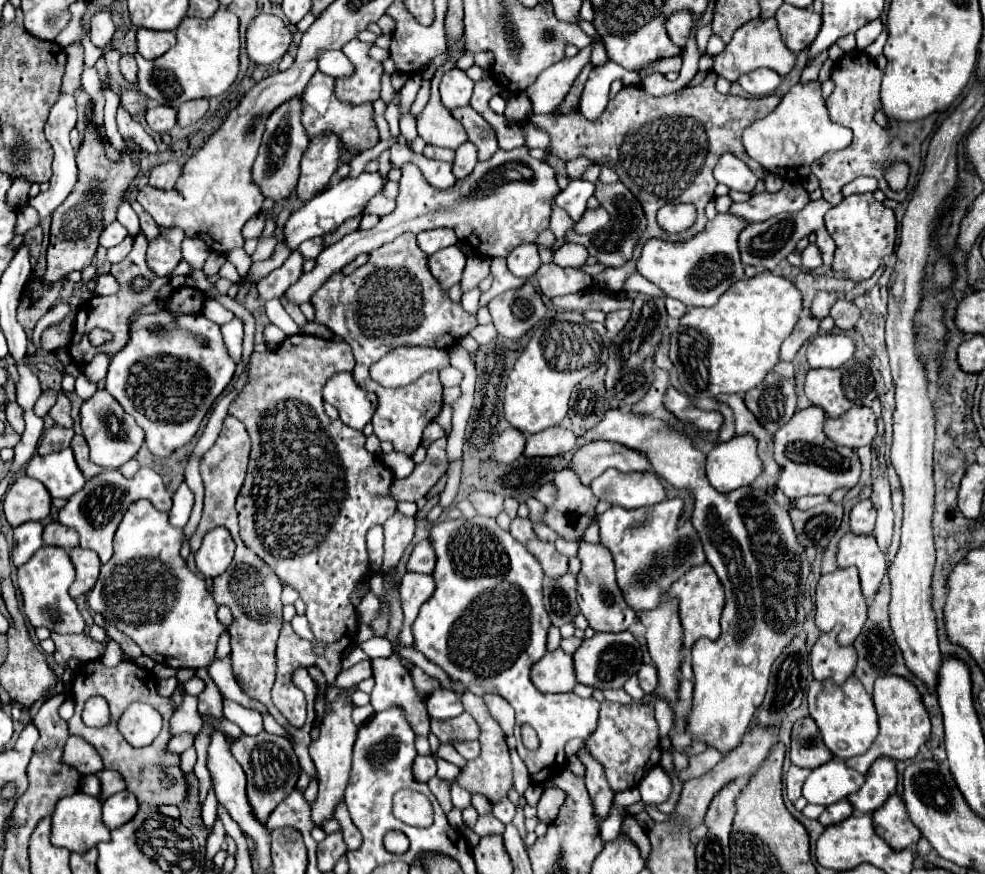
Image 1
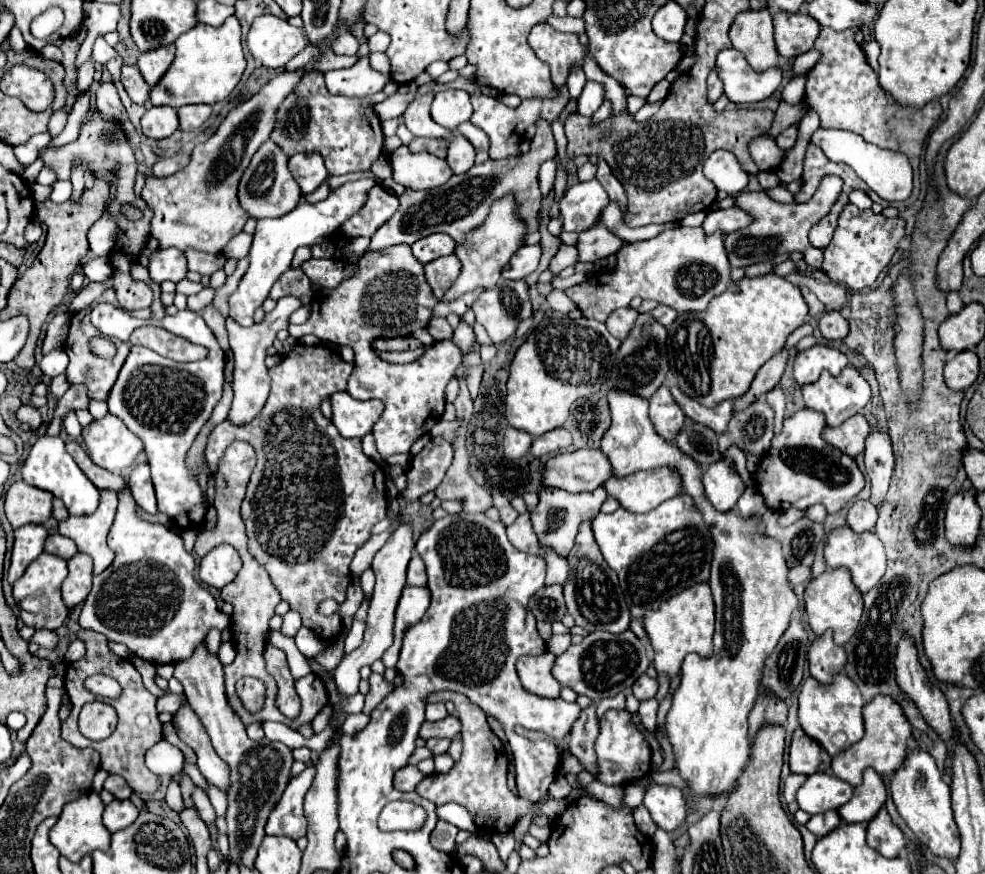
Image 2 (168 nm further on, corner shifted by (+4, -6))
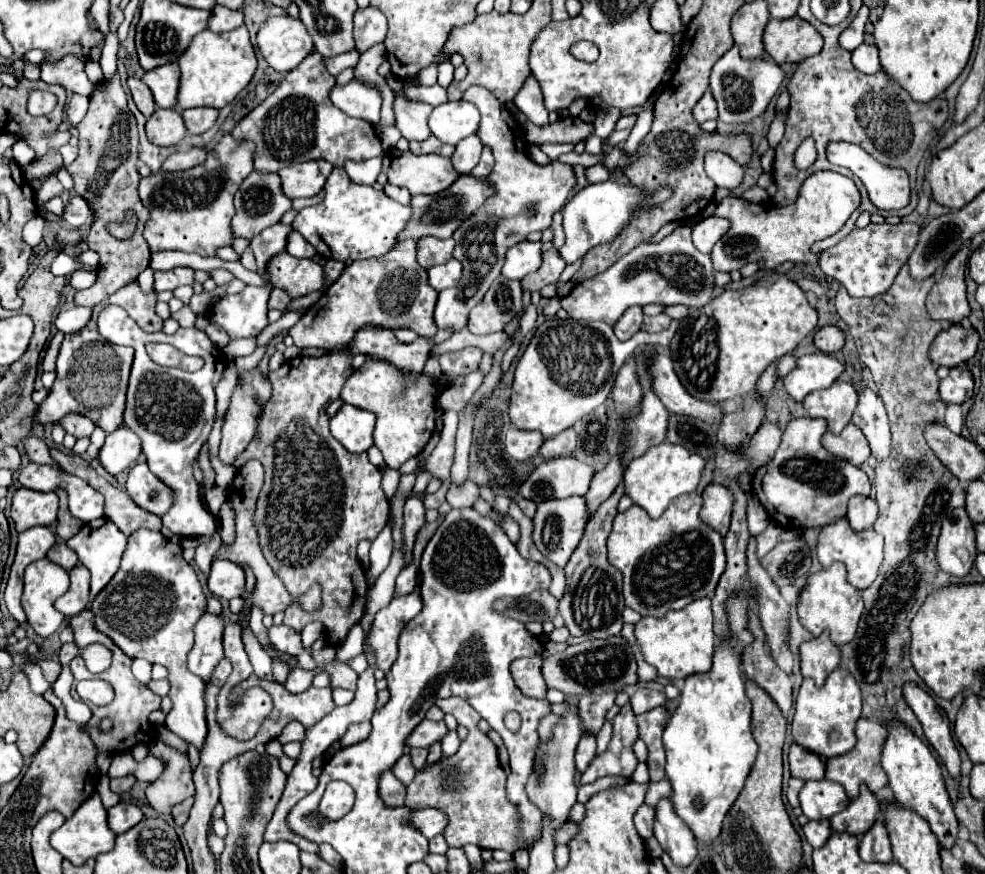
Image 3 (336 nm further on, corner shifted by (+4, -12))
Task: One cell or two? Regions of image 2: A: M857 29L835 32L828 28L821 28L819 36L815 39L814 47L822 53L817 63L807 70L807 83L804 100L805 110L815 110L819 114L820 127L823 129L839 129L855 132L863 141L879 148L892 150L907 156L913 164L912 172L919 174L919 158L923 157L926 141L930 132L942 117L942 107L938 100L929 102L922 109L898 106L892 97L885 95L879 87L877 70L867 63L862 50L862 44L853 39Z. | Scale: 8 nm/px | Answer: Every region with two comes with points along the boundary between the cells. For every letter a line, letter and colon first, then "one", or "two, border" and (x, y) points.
A: one

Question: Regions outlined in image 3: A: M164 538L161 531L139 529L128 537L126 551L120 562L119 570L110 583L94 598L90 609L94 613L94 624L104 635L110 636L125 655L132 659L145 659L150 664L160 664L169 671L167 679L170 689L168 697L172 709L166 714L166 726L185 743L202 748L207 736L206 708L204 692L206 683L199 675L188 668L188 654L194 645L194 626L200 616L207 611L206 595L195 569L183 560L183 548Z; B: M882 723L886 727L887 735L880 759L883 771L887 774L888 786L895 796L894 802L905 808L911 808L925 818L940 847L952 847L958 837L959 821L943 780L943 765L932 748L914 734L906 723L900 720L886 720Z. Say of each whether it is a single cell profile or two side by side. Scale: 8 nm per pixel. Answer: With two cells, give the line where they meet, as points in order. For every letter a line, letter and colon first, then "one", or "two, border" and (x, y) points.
A: one
B: one

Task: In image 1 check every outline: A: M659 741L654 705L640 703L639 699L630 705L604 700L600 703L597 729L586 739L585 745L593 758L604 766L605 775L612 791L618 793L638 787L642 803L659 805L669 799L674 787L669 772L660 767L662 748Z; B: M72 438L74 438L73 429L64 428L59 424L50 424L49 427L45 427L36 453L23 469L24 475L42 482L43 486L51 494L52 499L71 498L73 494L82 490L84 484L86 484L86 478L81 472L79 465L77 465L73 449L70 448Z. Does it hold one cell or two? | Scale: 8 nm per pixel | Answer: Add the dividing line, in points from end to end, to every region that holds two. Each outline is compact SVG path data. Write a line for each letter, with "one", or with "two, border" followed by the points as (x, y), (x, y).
A: two, border (659, 767), (653, 767), (640, 780), (638, 786)
B: two, border (69, 447), (51, 451), (44, 455), (36, 453)

